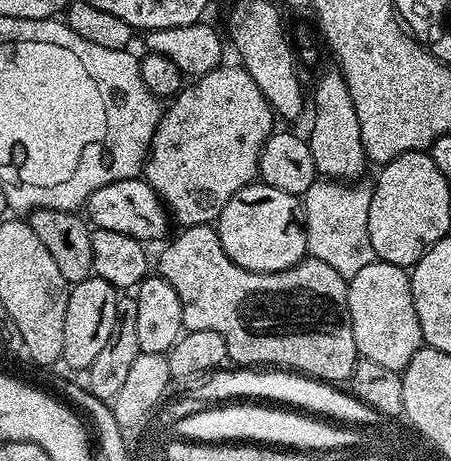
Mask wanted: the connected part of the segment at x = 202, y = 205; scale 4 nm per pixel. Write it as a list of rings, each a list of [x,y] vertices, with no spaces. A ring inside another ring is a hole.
[[[240,65],[217,67],[211,73],[194,78],[177,95],[172,96],[153,135],[143,178],[151,185],[151,189],[155,189],[174,224],[181,223],[177,225],[182,228],[204,223],[216,224],[223,205],[227,205],[227,201],[231,201],[231,197],[235,197],[239,189],[258,178],[257,162],[267,137],[275,130],[273,119],[275,120],[273,106],[259,91],[259,85],[251,81],[245,68]]]

